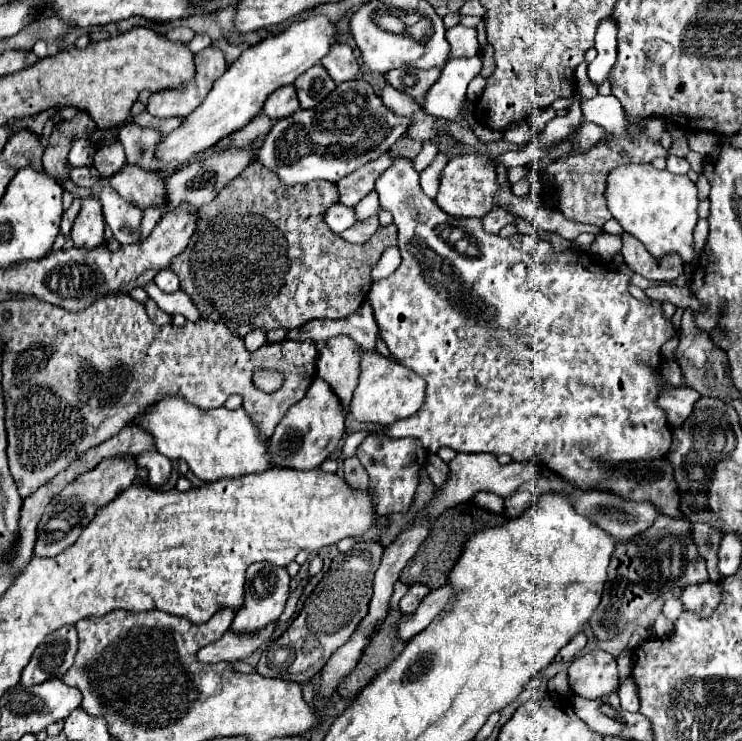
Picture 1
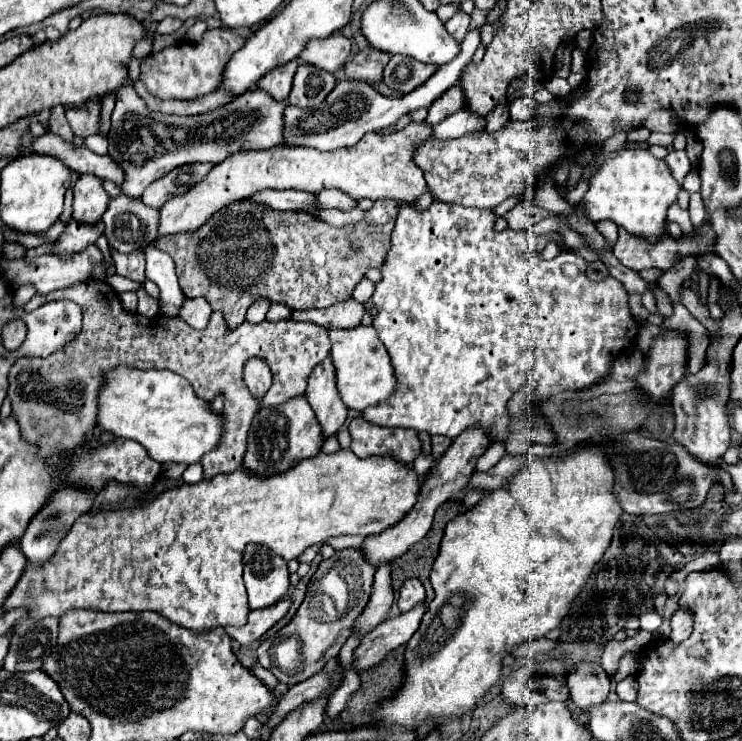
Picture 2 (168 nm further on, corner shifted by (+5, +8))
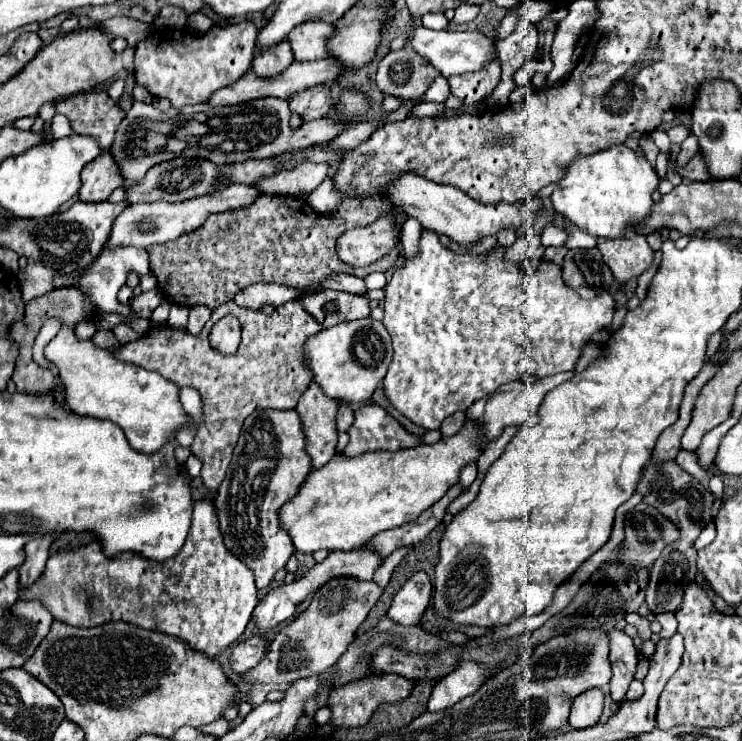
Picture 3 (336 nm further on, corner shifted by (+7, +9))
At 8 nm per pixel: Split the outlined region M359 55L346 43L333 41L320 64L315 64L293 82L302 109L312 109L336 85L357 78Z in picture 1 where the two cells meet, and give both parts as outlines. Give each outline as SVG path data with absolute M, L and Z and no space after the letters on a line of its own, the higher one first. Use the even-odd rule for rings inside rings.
M333 41L329 51L321 59L320 65L326 69L334 83L339 85L357 78L360 68L358 59L357 51L349 44Z
M315 64L299 75L292 85L295 87L301 108L312 109L335 89L336 83L322 65Z

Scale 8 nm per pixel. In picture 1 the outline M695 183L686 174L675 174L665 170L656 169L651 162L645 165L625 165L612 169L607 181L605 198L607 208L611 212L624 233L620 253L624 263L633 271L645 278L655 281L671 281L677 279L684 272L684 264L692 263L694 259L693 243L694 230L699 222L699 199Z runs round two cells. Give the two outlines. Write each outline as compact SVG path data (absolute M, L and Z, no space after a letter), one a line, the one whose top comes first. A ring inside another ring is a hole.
M651 162L645 165L625 165L612 169L607 181L605 198L607 198L607 208L611 212L623 231L630 233L632 237L637 237L647 252L652 257L661 258L670 254L679 254L684 264L692 263L694 259L693 243L694 230L699 222L698 208L699 199L695 183L686 174L675 174L665 170L656 169Z
M626 232L620 237L622 237L620 253L624 258L624 263L633 273L648 280L671 281L684 272L684 263L679 254L670 254L661 258L652 257L637 237L632 237Z

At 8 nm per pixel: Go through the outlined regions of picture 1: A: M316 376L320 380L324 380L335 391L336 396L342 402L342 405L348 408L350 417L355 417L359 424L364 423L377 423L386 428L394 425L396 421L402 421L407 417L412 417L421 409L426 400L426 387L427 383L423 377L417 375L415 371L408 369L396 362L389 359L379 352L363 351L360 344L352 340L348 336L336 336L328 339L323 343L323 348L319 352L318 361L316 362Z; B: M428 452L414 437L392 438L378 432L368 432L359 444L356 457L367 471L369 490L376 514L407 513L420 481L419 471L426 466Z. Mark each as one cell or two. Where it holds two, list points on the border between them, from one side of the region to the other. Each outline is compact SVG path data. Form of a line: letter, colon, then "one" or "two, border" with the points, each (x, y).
A: two, border (362, 350), (359, 358), (358, 382), (355, 385), (347, 407)
B: one

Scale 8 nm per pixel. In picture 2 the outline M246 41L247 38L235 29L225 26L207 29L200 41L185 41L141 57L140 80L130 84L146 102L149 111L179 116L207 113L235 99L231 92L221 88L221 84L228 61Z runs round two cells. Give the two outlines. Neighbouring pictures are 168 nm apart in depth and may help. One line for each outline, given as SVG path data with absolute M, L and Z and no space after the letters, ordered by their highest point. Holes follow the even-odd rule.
M225 26L207 29L200 41L164 47L158 53L149 53L140 60L139 79L159 100L198 99L221 88L224 69L232 55L246 44L247 38L235 29Z
M141 80L130 83L134 86L136 93L141 97L149 111L174 114L179 116L194 116L207 113L229 101L233 101L235 96L231 92L224 91L223 88L216 89L213 93L198 97L192 100L159 100L151 95L147 87Z

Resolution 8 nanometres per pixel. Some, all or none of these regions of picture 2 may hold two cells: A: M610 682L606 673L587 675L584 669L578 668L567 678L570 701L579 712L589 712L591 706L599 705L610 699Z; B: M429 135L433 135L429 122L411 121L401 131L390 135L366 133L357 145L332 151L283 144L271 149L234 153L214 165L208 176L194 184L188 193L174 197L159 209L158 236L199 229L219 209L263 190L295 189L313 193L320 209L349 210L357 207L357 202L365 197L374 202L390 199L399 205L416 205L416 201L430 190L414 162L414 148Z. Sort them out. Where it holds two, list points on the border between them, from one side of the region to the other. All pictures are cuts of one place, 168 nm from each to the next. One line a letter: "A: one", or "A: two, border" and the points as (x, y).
A: one
B: two, border (313, 194), (322, 188), (336, 187), (341, 188), (357, 201)

